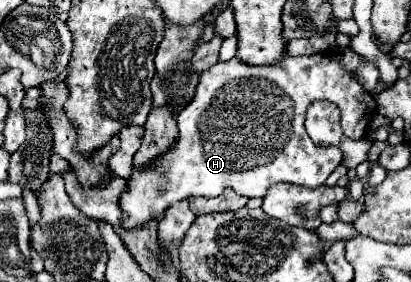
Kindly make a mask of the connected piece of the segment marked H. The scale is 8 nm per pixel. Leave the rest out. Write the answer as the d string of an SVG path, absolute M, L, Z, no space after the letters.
M318 53L318 55L304 55L304 57L290 57L290 55L284 55L284 59L278 63L278 65L272 65L272 67L248 67L246 63L240 63L240 59L232 57L230 61L218 61L216 65L212 65L210 69L206 69L202 75L200 75L200 83L196 87L196 95L192 99L192 103L188 103L188 107L182 109L182 113L178 115L178 139L172 143L172 147L168 151L164 151L162 155L158 155L156 159L150 161L148 167L144 169L138 169L134 167L130 179L128 179L128 185L126 185L126 191L120 195L120 209L124 213L122 221L120 221L120 227L124 231L130 231L130 229L136 229L136 227L142 227L154 219L160 219L162 213L182 201L182 199L190 199L190 197L216 197L216 195L222 195L222 191L226 187L232 187L236 193L244 195L244 197L264 197L266 195L266 189L272 187L272 183L296 183L296 185L302 185L302 187L308 187L308 189L316 189L320 185L324 185L326 177L340 165L342 161L342 151L338 147L320 147L316 143L312 143L312 139L308 137L306 129L304 129L304 119L306 119L306 109L310 103L318 101L318 99L326 99L326 101L340 101L340 111L342 111L342 119L344 121L358 121L358 139L364 137L366 129L368 129L368 123L372 119L372 113L376 111L376 103L374 103L374 97L356 81L356 77L340 63L340 59L332 53Z

